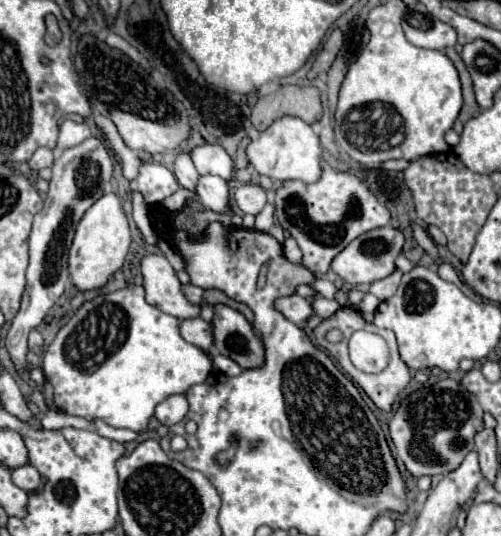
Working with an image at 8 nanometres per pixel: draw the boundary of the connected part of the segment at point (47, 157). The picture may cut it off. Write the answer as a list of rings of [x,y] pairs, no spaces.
[[[38,148],[34,156],[28,160],[28,166],[32,168],[32,172],[38,172],[42,168],[50,168],[52,162],[54,162],[54,152],[48,148]]]

